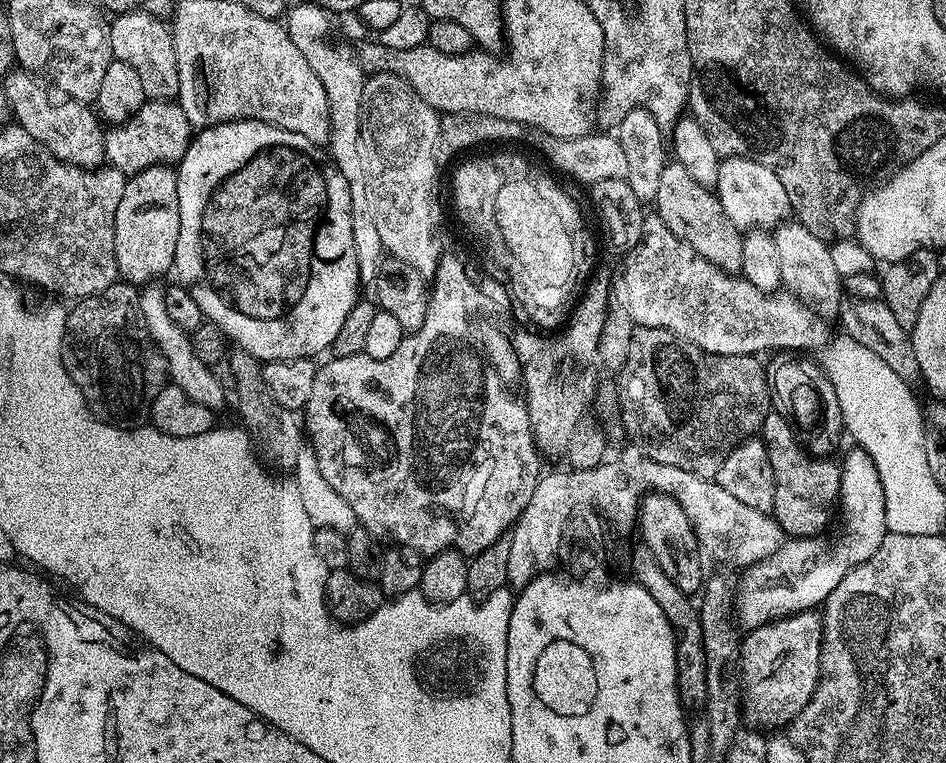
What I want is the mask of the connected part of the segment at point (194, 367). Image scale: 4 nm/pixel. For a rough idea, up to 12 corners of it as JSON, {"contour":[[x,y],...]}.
{"contour":[[145,287],[140,309],[169,381],[213,410],[226,393],[166,314],[164,288]]}

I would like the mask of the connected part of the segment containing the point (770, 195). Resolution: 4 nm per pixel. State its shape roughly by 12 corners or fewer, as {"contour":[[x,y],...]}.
{"contour":[[745,156],[721,159],[714,191],[730,222],[789,219],[778,174]]}

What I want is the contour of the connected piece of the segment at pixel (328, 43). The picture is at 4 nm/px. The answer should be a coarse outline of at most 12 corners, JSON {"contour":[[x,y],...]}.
{"contour":[[293,3],[286,27],[341,118],[364,106],[357,53],[331,40],[333,13]]}

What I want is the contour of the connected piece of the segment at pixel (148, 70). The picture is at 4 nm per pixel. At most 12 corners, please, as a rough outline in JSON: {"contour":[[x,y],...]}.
{"contour":[[159,16],[111,21],[115,59],[138,70],[145,97],[173,99],[178,62]]}

